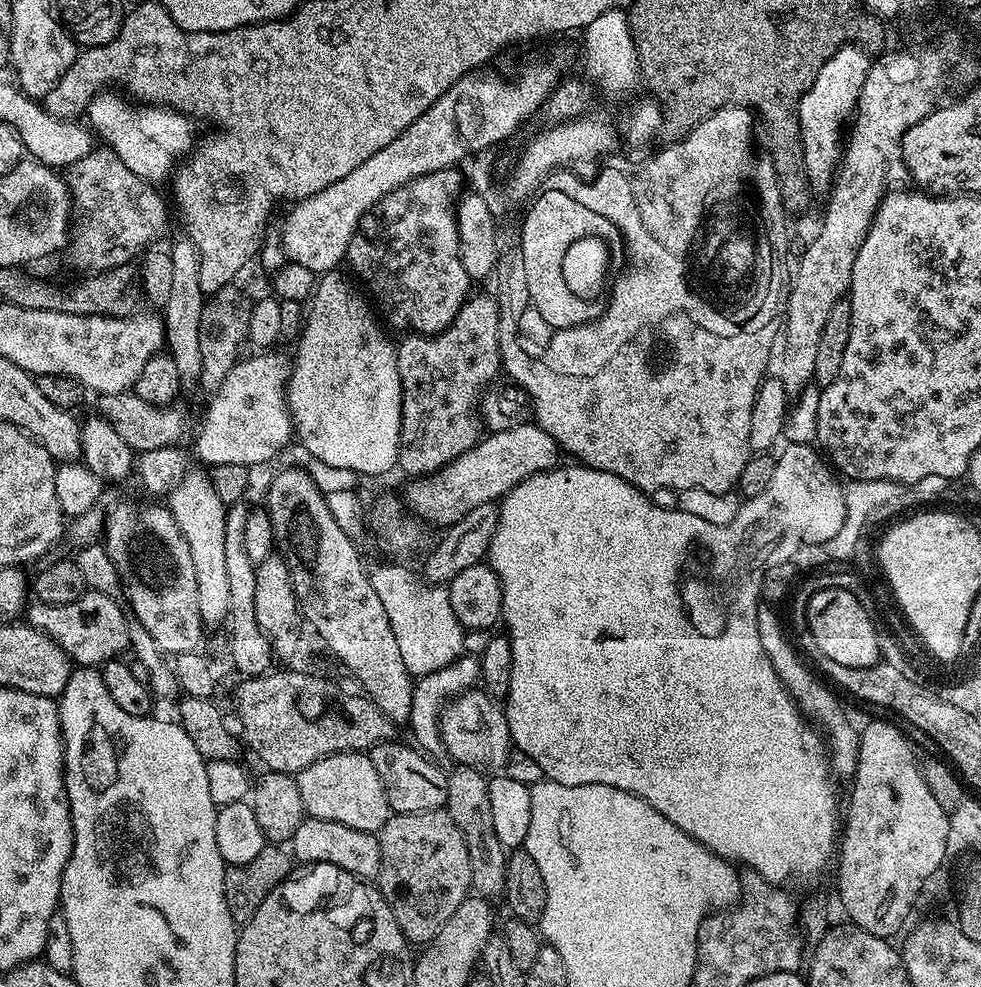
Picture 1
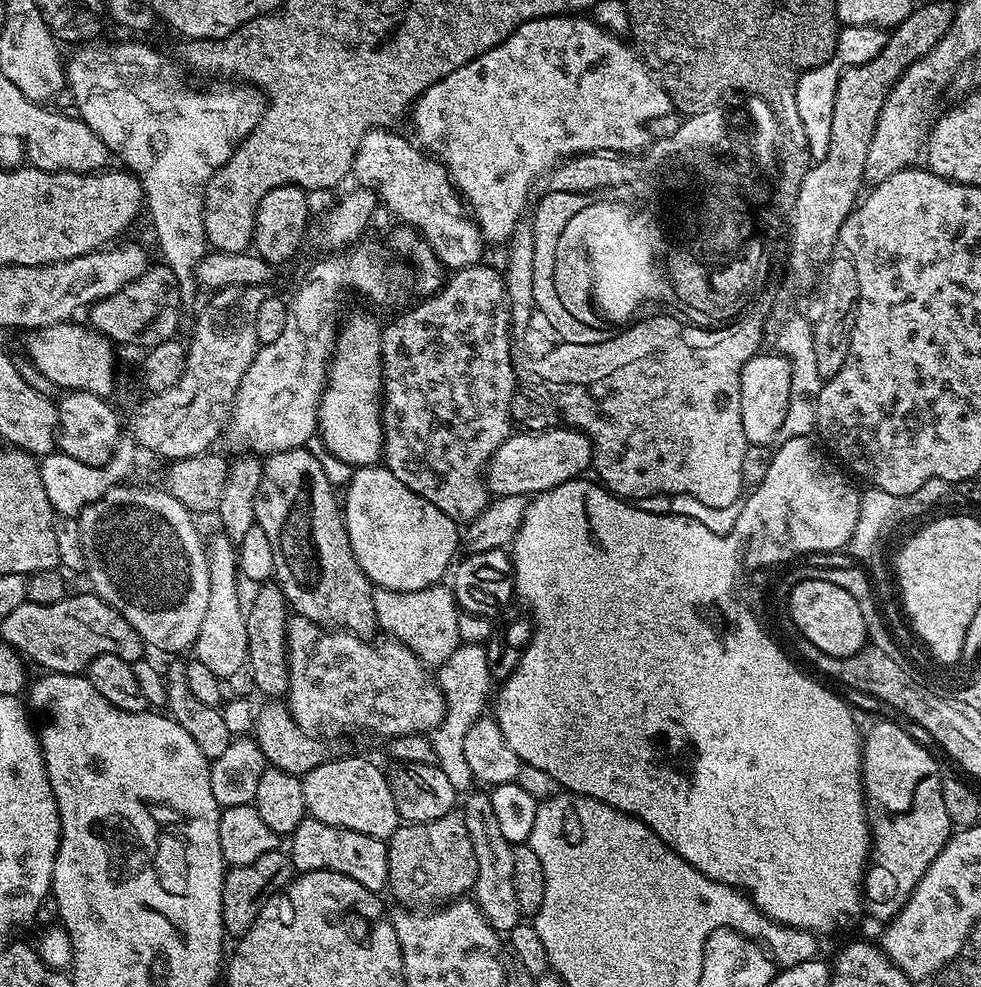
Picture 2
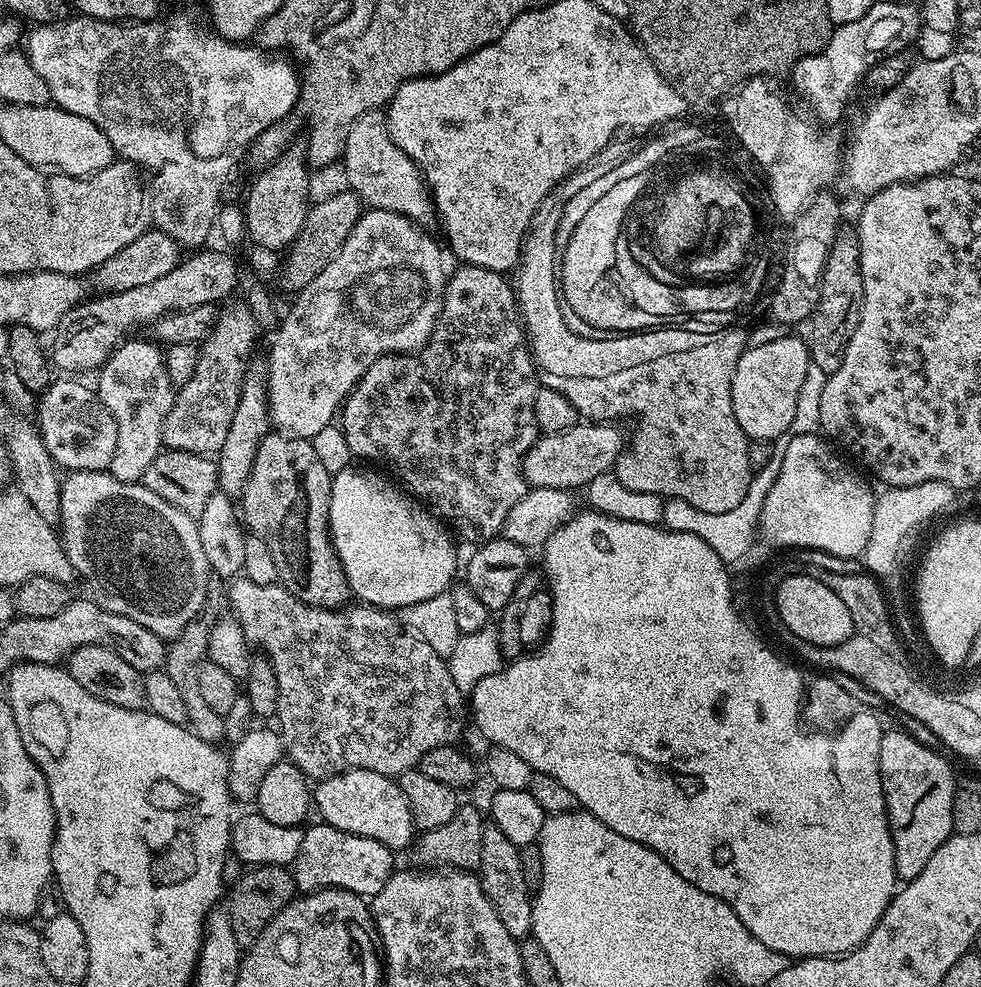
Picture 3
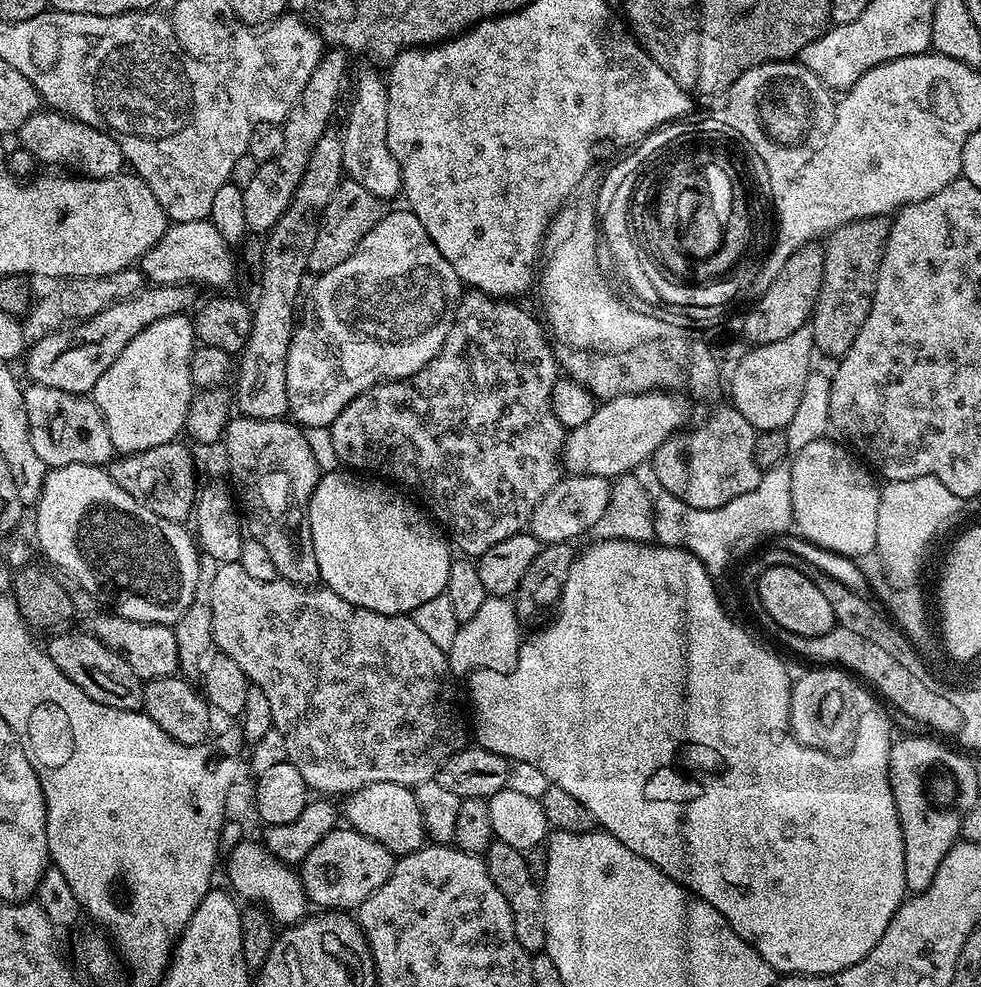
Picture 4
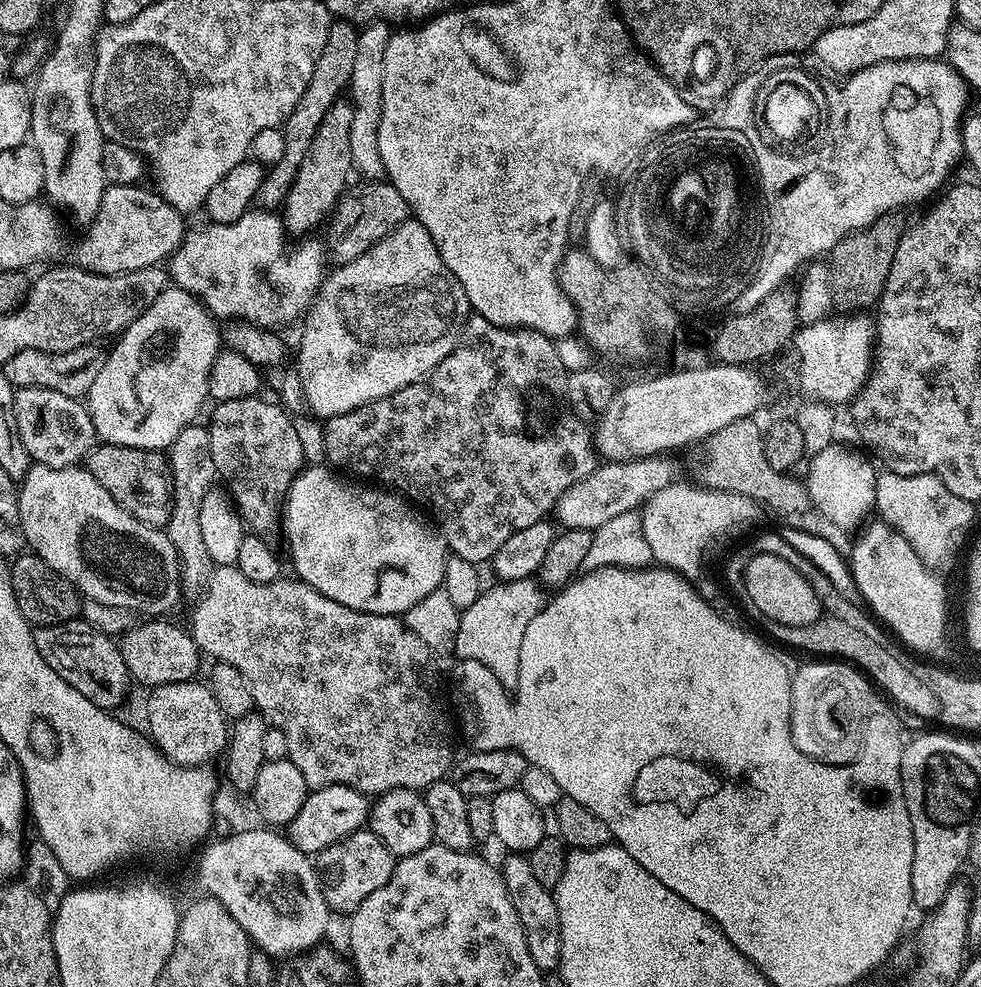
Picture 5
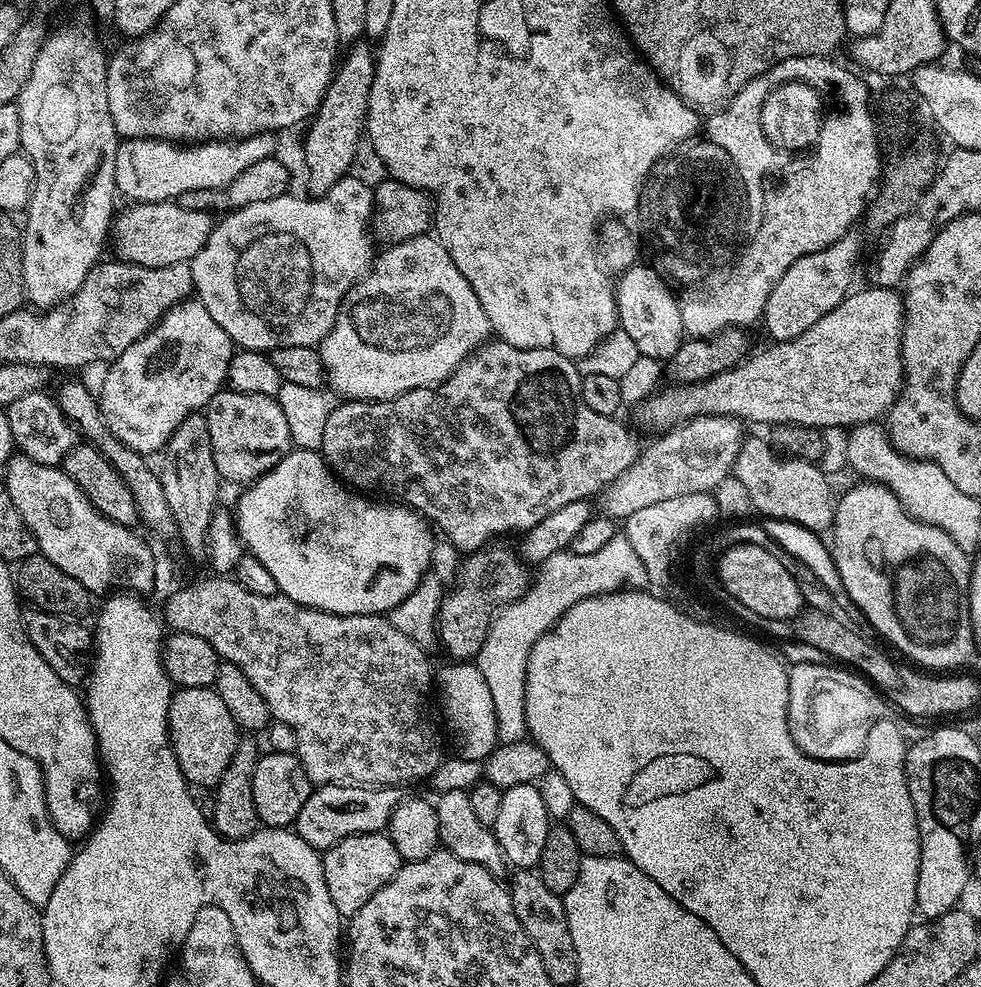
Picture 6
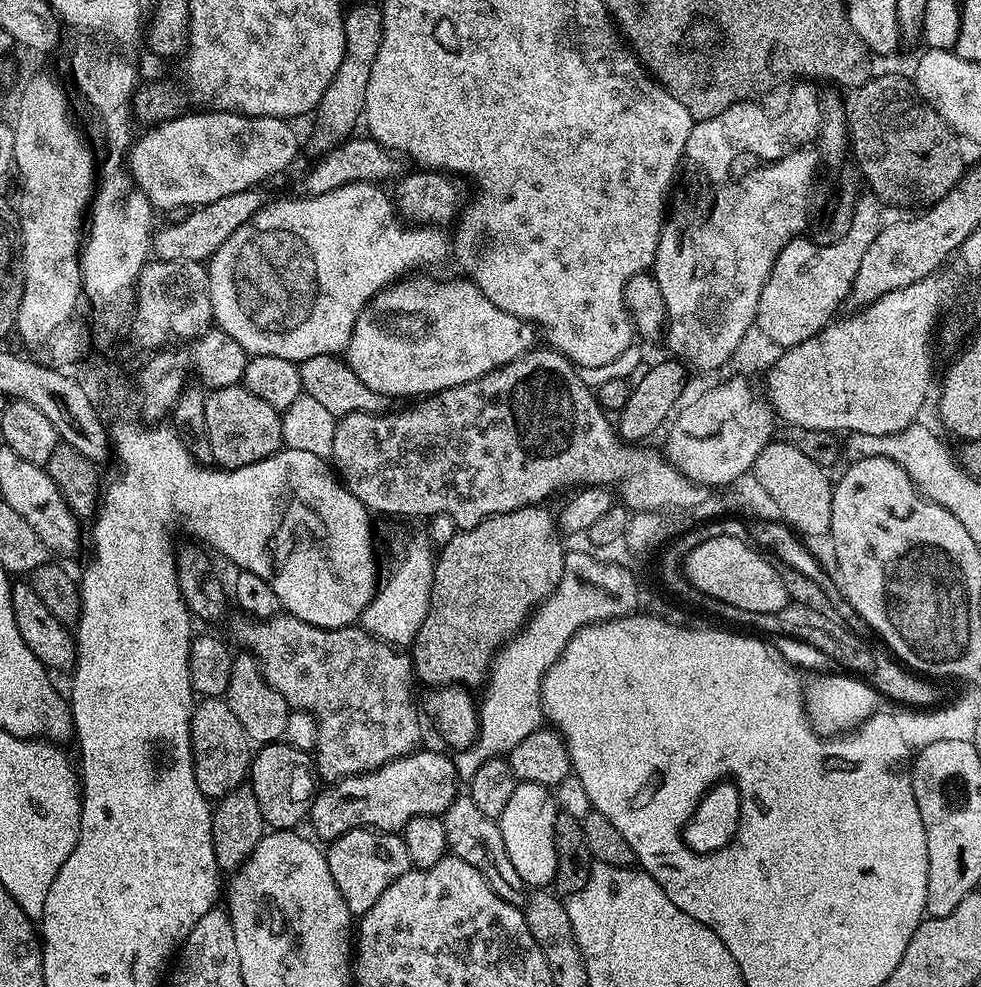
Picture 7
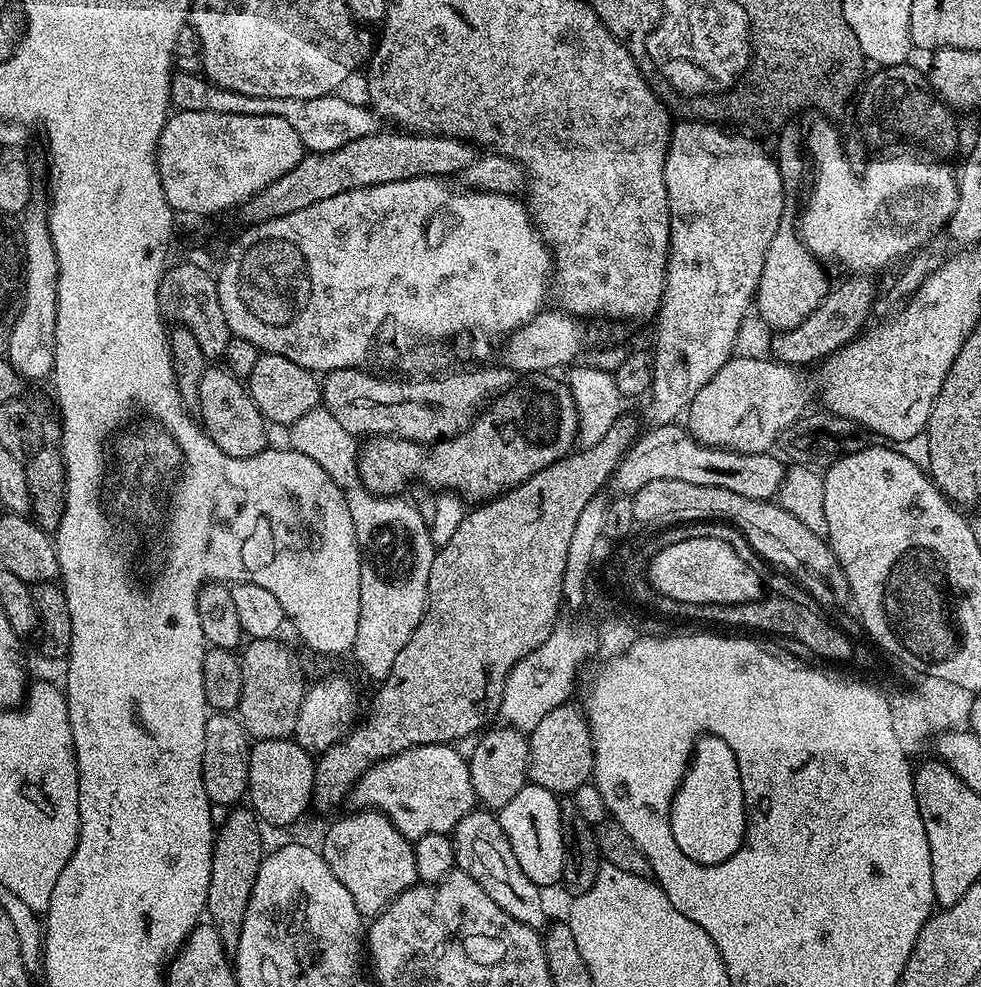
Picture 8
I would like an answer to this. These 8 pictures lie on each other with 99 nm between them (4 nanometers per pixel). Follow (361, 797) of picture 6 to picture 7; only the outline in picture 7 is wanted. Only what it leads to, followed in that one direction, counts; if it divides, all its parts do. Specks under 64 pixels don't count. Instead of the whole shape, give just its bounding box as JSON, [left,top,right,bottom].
[310,750,458,842]

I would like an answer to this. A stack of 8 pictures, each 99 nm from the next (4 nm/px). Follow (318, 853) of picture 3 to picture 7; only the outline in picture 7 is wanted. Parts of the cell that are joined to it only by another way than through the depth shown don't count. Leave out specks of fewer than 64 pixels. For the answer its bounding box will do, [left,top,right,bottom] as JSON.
[326,828,410,918]

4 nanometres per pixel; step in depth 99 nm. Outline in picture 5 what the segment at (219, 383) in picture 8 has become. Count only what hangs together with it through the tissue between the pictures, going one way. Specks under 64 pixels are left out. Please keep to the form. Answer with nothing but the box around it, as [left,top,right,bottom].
[206,395,306,534]

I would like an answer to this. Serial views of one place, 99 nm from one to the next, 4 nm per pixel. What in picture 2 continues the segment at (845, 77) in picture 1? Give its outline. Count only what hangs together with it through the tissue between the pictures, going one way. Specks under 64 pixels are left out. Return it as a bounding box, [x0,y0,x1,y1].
[796,26,889,161]

